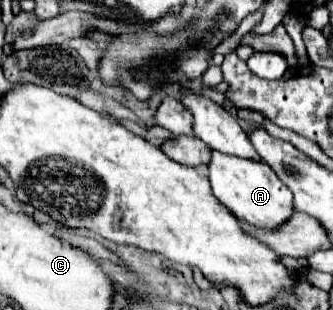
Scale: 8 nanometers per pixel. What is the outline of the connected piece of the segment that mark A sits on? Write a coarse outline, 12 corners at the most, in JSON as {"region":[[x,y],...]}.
{"region":[[212,151],[214,197],[238,219],[276,227],[292,191],[264,161]]}

